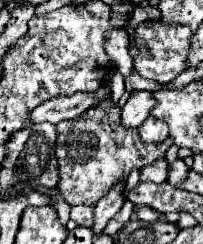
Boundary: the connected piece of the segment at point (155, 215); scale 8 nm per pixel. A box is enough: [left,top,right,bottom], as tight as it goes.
[136,205,162,223]

